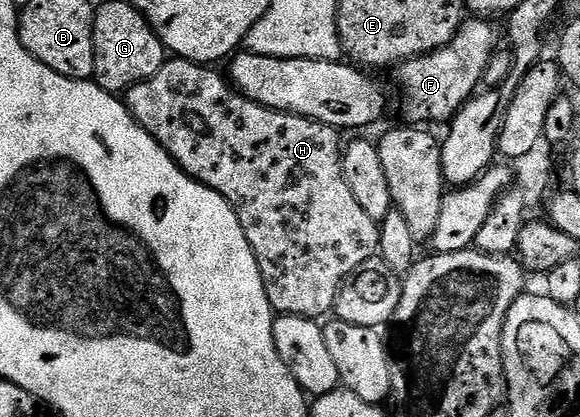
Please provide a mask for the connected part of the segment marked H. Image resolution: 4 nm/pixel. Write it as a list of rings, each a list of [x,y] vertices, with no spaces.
[[[181,59],[167,60],[166,64],[160,67],[160,71],[156,71],[156,75],[152,75],[152,79],[142,81],[139,85],[134,85],[128,90],[124,97],[124,104],[129,109],[131,115],[138,120],[138,124],[143,129],[147,129],[164,146],[171,159],[189,177],[195,177],[199,183],[206,185],[212,191],[216,191],[234,208],[234,214],[240,219],[240,227],[245,233],[245,238],[248,239],[248,243],[256,255],[261,279],[264,280],[265,294],[268,295],[269,303],[273,307],[275,314],[322,319],[330,315],[325,315],[325,313],[332,312],[334,304],[338,301],[338,313],[336,313],[336,317],[337,320],[344,323],[363,325],[364,327],[373,329],[375,327],[382,327],[382,324],[385,326],[387,323],[393,322],[396,307],[400,307],[403,278],[394,272],[382,256],[375,255],[379,252],[380,225],[379,222],[371,219],[360,208],[360,203],[356,203],[356,195],[352,195],[352,191],[344,179],[342,162],[340,160],[340,141],[338,145],[339,130],[333,129],[331,125],[325,125],[319,121],[302,117],[298,113],[281,113],[275,109],[264,107],[255,101],[250,101],[242,93],[239,93],[223,74],[222,78],[220,74],[213,73],[212,70],[213,68],[199,65],[193,61],[183,61]]]

